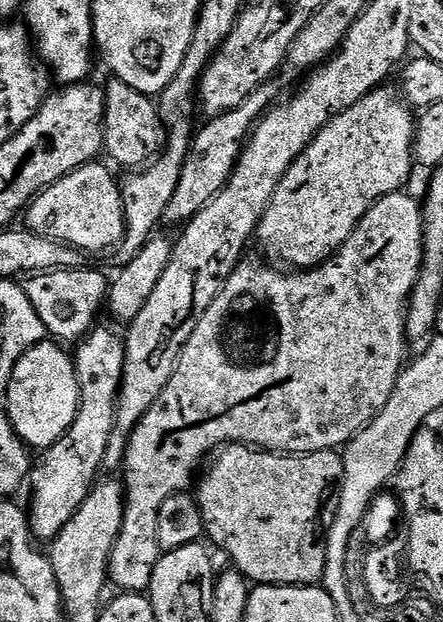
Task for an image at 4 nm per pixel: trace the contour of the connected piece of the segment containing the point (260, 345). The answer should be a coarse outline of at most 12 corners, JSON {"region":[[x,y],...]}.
{"region":[[423,210],[314,269],[244,259],[123,457],[107,569],[210,449],[338,450],[408,360]]}

